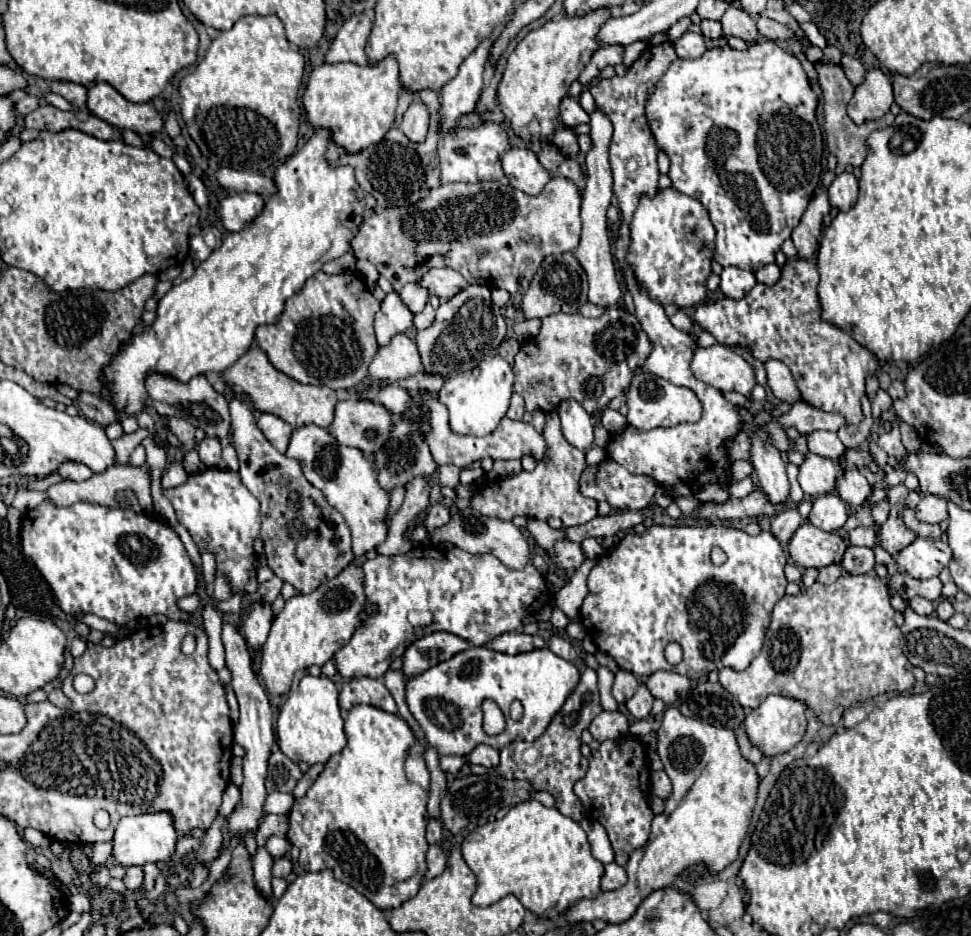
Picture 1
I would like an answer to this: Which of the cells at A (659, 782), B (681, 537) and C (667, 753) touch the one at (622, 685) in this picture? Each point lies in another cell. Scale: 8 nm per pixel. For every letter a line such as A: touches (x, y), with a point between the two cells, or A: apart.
A: apart
B: touches (632, 672)
C: apart

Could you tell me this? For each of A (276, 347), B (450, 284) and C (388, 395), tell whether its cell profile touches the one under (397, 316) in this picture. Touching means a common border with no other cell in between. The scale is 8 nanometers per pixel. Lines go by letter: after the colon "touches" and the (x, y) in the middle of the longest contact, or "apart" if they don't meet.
A: touches (373, 325)
B: apart
C: apart

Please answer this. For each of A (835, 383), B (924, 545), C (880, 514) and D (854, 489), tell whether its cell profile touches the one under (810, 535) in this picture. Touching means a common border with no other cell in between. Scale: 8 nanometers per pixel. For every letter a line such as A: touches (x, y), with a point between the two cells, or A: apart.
A: apart
B: apart
C: apart
D: apart

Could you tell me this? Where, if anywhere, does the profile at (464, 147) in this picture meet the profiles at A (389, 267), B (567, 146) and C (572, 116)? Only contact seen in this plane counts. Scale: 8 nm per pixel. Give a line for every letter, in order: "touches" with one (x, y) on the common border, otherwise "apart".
A: touches (470, 182)
B: apart
C: apart

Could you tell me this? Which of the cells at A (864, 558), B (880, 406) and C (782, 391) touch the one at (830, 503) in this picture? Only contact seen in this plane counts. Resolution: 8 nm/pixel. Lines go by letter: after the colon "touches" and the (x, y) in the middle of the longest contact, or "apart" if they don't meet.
A: apart
B: apart
C: apart

